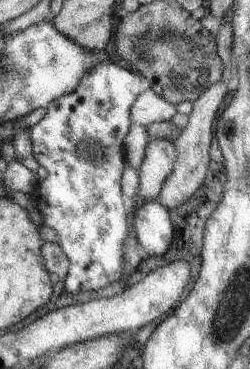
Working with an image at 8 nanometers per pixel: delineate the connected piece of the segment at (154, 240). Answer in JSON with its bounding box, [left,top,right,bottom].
[133,200,173,255]

